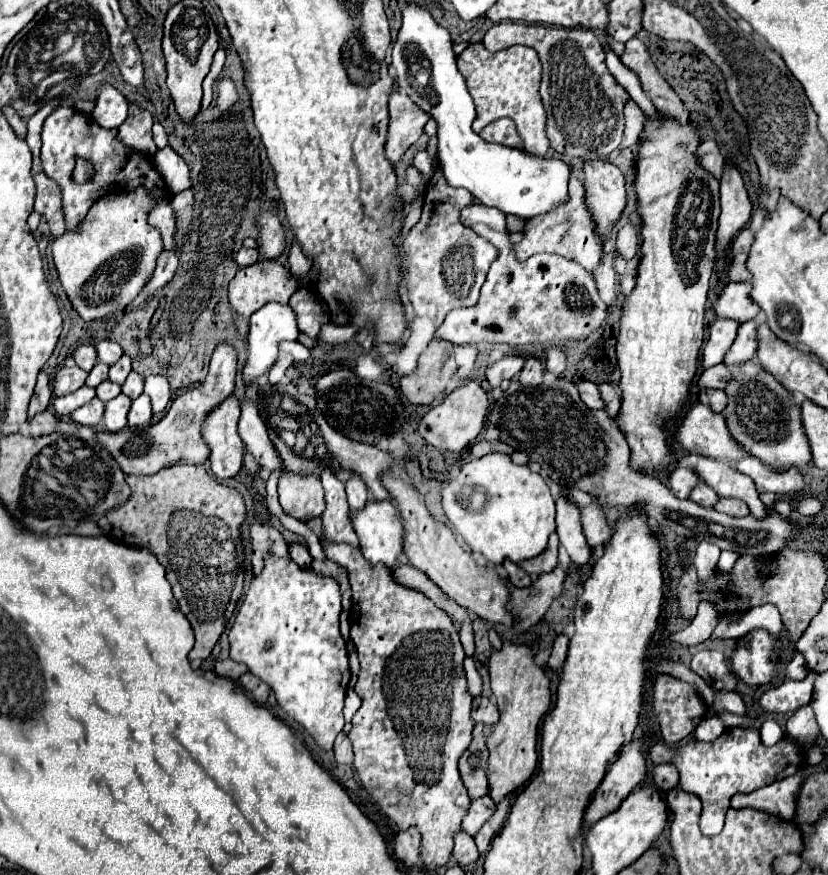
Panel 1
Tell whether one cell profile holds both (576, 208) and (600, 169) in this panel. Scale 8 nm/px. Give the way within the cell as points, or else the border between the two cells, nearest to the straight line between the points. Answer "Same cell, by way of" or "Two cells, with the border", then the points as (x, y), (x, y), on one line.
Two cells, with the border (579, 172), (579, 177), (582, 179), (584, 189), (586, 190), (588, 209), (593, 215), (596, 229), (598, 229), (599, 234), (602, 234), (604, 243)

